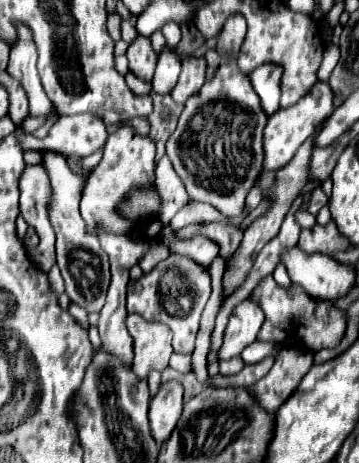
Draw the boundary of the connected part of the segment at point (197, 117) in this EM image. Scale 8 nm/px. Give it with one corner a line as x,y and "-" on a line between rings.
230,55
222,57
222,63
218,65
214,77
208,79
204,87
186,101
178,127
166,143
168,159
172,161
180,179
184,181
186,191
192,201
210,203
228,217
242,215
244,199
248,191
254,187
256,177
262,171
262,161
264,161
264,147
262,147
264,133
262,131
264,131
266,121
268,117
264,115
260,107
260,99
256,91
252,89
250,79
238,69
234,57

